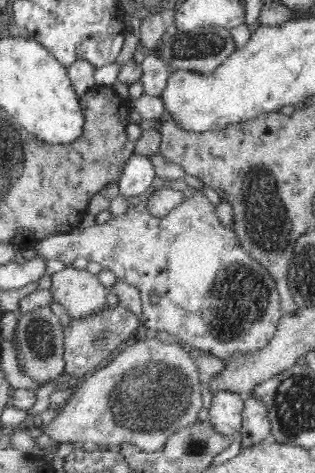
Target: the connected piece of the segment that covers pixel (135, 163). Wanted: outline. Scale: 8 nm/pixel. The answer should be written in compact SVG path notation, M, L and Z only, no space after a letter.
M131 153L117 181L120 195L140 196L155 179L153 164L147 156Z

